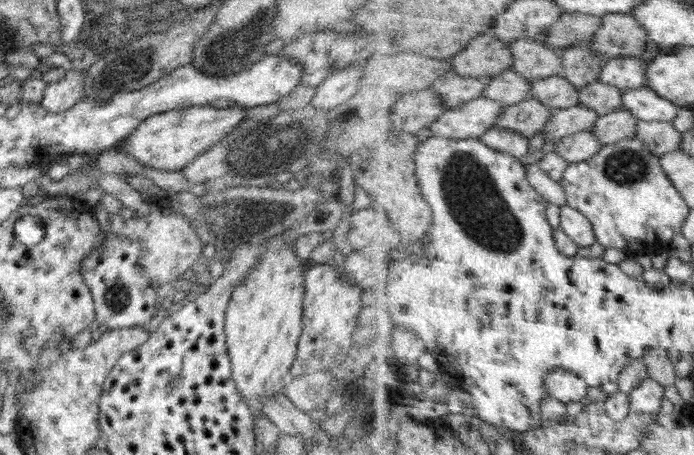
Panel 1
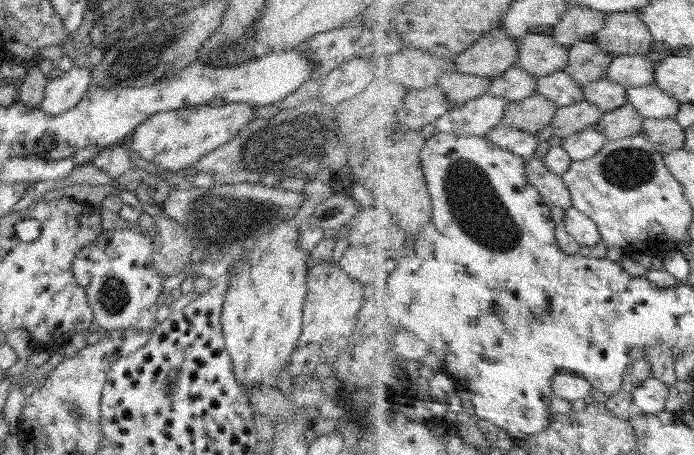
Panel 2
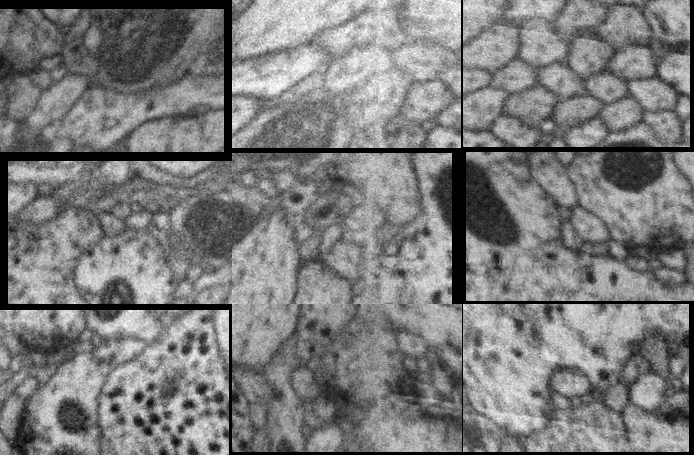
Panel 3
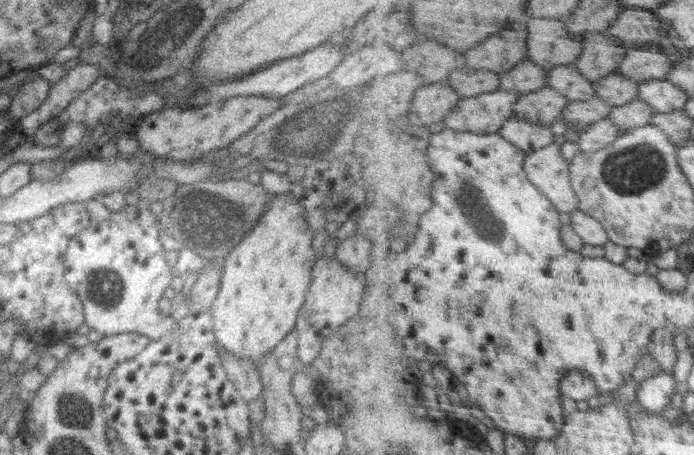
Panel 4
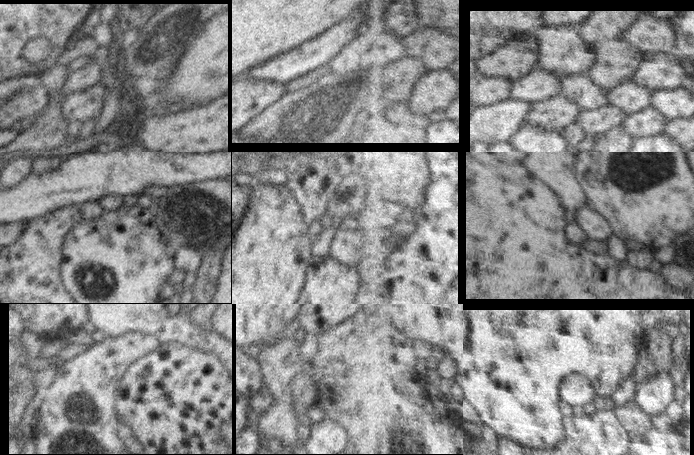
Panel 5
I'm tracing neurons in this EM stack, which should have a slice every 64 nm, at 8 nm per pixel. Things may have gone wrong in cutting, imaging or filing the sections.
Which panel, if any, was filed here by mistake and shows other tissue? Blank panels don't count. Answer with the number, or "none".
none

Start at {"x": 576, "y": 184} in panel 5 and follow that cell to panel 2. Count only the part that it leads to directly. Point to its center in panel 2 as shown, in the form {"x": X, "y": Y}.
{"x": 551, "y": 184}

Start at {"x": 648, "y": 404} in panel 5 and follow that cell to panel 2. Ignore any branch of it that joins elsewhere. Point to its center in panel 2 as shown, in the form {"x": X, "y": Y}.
{"x": 652, "y": 397}

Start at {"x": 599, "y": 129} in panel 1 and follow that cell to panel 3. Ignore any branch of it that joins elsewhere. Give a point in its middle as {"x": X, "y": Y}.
{"x": 625, "y": 114}

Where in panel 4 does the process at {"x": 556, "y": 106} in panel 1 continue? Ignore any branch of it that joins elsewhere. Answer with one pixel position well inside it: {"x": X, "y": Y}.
{"x": 569, "y": 80}

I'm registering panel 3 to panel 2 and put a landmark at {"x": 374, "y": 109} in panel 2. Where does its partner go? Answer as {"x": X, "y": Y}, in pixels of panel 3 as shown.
{"x": 372, "y": 105}

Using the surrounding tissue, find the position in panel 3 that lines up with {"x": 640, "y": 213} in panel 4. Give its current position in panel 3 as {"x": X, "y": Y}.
{"x": 643, "y": 210}

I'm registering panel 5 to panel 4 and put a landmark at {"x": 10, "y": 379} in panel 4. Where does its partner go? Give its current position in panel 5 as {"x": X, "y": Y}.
{"x": 18, "y": 377}

